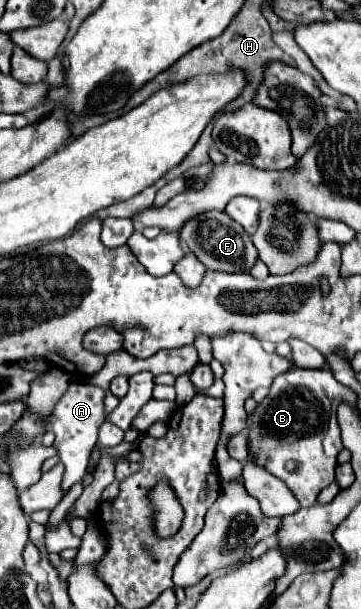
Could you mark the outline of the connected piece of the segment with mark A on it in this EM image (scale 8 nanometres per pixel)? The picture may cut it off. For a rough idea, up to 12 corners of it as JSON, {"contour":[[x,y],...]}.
{"contour":[[70,382],[52,410],[64,490],[82,480],[106,390]]}

